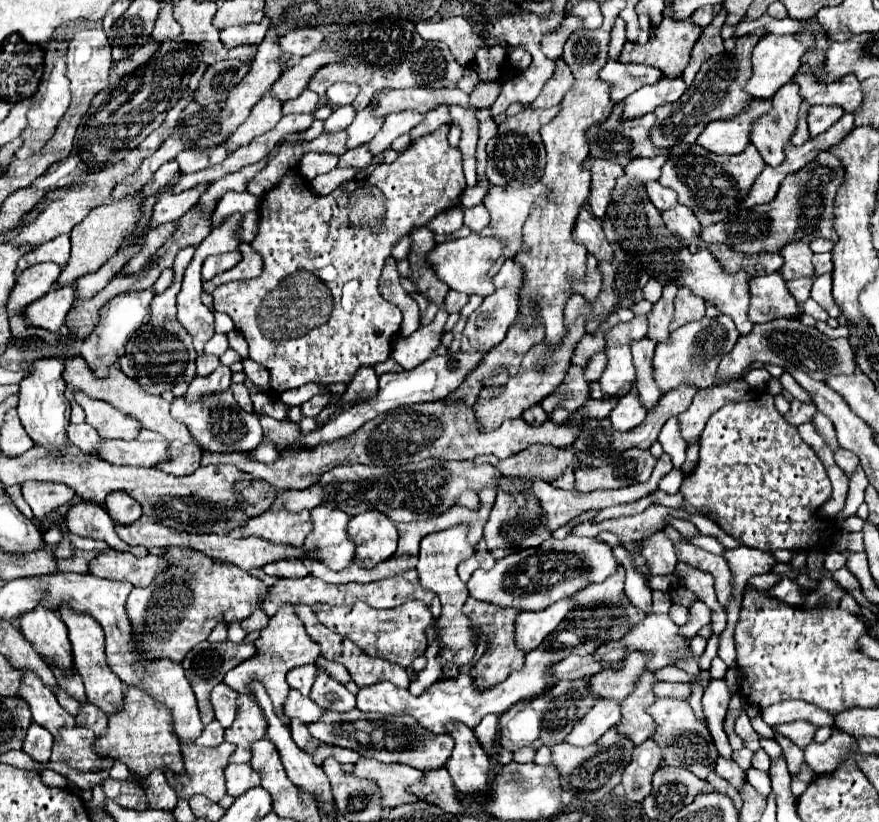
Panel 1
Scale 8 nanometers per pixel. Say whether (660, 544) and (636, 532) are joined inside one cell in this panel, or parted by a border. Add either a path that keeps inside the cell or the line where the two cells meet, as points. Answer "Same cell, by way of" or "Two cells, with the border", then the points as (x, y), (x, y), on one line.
Two cells, with the border (653, 576), (650, 573), (647, 559), (641, 554), (642, 543), (644, 539), (653, 535), (656, 531), (664, 530)

